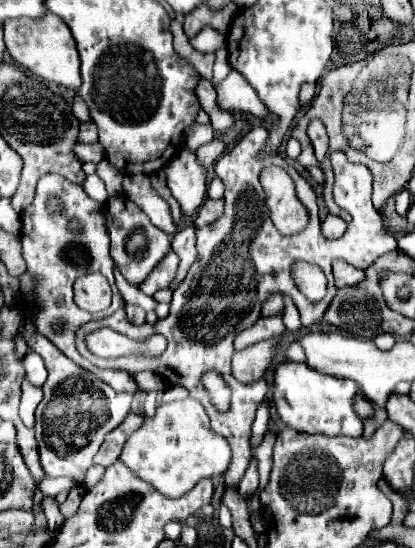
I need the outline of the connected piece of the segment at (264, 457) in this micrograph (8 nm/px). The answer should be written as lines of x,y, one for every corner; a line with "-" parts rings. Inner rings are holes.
266,432
262,442
258,446
252,446
252,456
258,462
258,472
260,472
260,486
264,488
268,482
268,474
272,468
272,446
274,446
276,434
274,432

